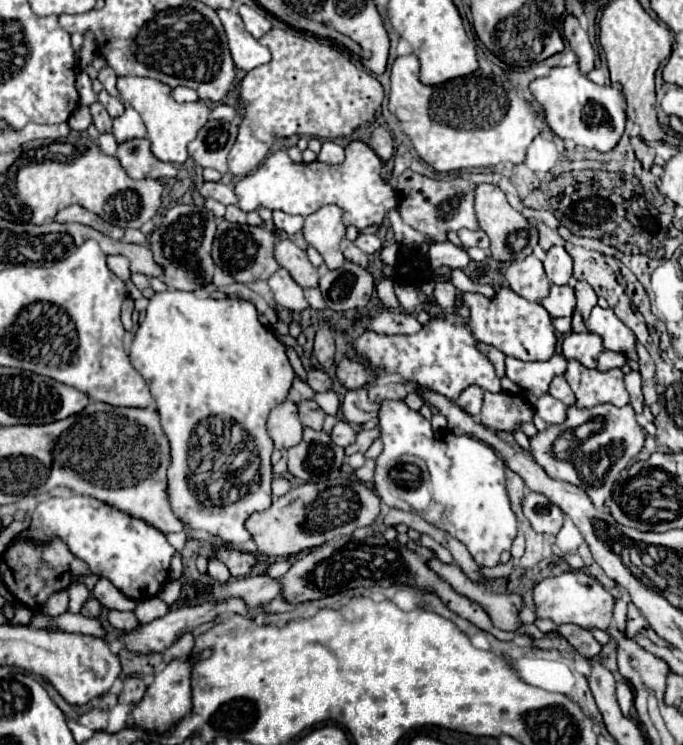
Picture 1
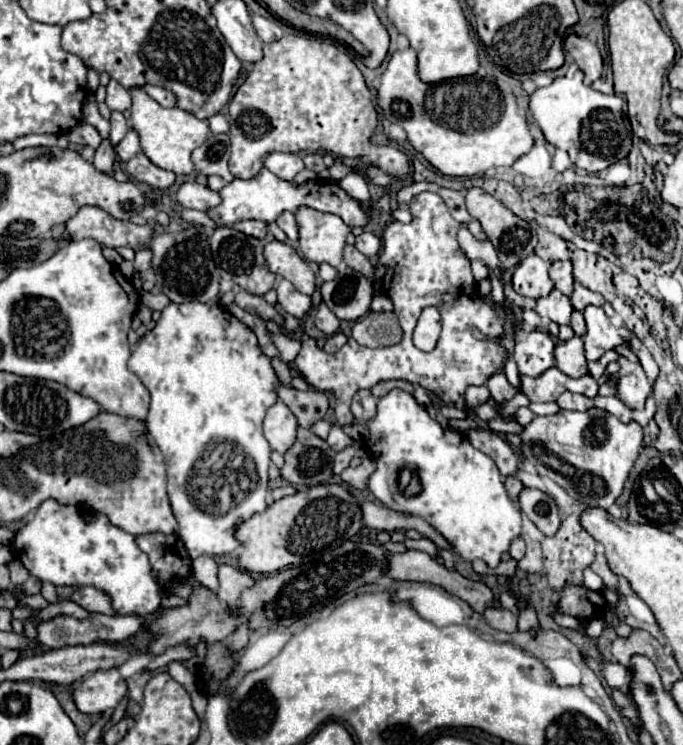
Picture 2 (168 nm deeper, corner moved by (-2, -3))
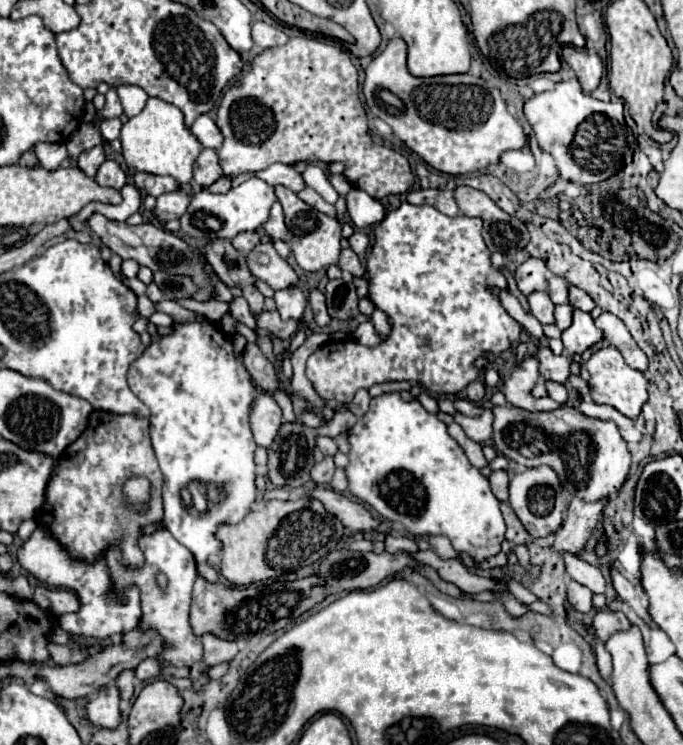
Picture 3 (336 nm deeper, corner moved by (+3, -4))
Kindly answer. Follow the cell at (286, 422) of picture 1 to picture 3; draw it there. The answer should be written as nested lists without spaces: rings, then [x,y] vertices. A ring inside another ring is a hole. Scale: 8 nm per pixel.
[[[258,394],[250,414],[250,426],[258,446],[270,448],[282,426],[282,410],[268,394]]]

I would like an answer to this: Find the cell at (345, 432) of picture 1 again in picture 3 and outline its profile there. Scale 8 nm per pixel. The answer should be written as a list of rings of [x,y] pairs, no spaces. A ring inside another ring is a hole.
[[[320,436],[320,438],[318,438],[318,448],[322,450],[324,456],[334,456],[334,454],[338,452],[336,442],[334,442],[332,438],[328,438],[328,436]]]

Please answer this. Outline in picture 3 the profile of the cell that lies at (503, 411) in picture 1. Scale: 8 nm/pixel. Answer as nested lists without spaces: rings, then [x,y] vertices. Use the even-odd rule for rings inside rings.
[[[456,399],[456,410],[460,410],[460,413],[467,416],[480,416],[483,413],[483,408],[476,405],[467,399]]]

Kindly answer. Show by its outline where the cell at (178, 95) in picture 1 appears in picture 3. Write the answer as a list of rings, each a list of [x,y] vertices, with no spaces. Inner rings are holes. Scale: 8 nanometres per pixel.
[[[118,86],[116,92],[118,92],[120,100],[122,100],[124,114],[126,114],[128,118],[136,116],[136,114],[144,108],[144,104],[146,104],[146,100],[148,100],[148,94],[146,94],[140,86]]]

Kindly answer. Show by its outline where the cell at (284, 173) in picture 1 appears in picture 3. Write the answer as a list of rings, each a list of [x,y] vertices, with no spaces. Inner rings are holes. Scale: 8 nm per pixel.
[[[252,176],[236,188],[230,188],[226,194],[212,194],[208,190],[200,190],[190,200],[186,214],[180,218],[182,230],[198,240],[214,240],[214,238],[234,238],[238,232],[260,228],[270,212],[270,206],[276,202],[274,186]]]

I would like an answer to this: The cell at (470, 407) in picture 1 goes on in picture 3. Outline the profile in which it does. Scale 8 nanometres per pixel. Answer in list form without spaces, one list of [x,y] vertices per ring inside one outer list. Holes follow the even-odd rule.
[[[474,380],[474,382],[470,382],[470,384],[466,386],[466,390],[464,390],[464,396],[466,396],[468,400],[476,402],[476,404],[482,402],[484,394],[486,394],[486,386],[484,386],[482,380]]]

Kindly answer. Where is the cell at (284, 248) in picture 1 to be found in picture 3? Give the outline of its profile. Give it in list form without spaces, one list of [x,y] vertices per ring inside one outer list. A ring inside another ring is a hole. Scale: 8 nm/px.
[[[272,242],[258,244],[248,256],[250,272],[258,278],[270,284],[272,290],[282,290],[298,284],[298,276],[294,268],[274,250]]]

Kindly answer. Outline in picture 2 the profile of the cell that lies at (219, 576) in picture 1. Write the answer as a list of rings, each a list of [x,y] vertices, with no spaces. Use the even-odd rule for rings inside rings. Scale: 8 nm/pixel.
[[[219,565],[217,597],[227,605],[235,605],[235,601],[239,599],[239,593],[243,593],[243,589],[251,587],[253,583],[255,579],[249,573],[239,571],[231,565]]]

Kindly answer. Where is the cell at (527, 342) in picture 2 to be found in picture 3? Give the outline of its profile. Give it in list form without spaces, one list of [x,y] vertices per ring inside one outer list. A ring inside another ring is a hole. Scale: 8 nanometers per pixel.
[[[528,356],[522,364],[518,364],[512,370],[510,378],[504,382],[504,396],[506,396],[506,400],[512,406],[518,406],[518,408],[528,410],[528,412],[550,412],[550,410],[556,410],[558,406],[562,406],[562,404],[558,404],[554,400],[538,400],[538,398],[533,397],[531,390],[534,388],[534,384],[536,384],[536,380],[538,380],[538,358],[536,356]]]

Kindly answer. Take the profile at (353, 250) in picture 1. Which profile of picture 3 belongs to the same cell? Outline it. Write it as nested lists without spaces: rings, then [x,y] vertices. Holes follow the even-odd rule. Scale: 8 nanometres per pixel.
[[[348,248],[348,250],[342,250],[338,266],[340,266],[340,270],[350,272],[352,276],[364,276],[364,266],[362,266],[362,262],[358,260],[358,256],[354,254],[354,250],[350,250],[350,248]]]

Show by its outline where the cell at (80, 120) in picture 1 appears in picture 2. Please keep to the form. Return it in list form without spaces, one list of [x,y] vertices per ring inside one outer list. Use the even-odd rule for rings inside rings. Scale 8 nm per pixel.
[[[79,123],[75,129],[71,129],[71,133],[67,133],[67,141],[71,145],[81,145],[81,147],[89,145],[89,147],[97,149],[99,143],[101,143],[101,137],[99,137],[99,133],[91,125]]]

